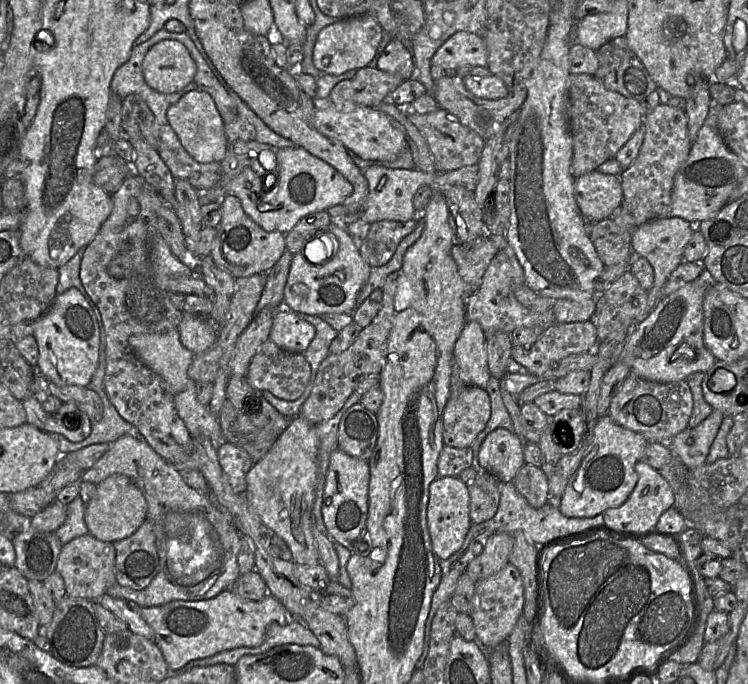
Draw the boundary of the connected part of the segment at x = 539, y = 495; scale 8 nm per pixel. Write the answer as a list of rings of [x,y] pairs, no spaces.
[[[524,463],[513,479],[516,490],[534,508],[548,501],[549,479],[541,467]]]

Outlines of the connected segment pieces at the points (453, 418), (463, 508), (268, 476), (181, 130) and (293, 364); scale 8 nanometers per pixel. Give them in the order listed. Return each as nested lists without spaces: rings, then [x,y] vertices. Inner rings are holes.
[[[464,386],[449,397],[443,412],[443,443],[454,448],[472,445],[491,416],[491,401],[485,389]]]
[[[458,476],[437,477],[429,487],[427,523],[432,548],[439,559],[446,559],[455,553],[463,544],[471,527],[470,497],[465,484]]]
[[[301,416],[290,419],[288,427],[273,447],[248,472],[244,493],[263,524],[286,542],[293,561],[301,565],[320,563],[312,532],[319,449],[315,428],[316,425]]]
[[[201,90],[183,95],[167,110],[167,120],[185,150],[199,163],[221,162],[226,154],[228,142],[224,122],[212,97]]]
[[[266,340],[253,356],[246,374],[248,384],[256,391],[269,391],[275,397],[293,401],[305,390],[311,376],[311,366],[302,353],[292,353]]]

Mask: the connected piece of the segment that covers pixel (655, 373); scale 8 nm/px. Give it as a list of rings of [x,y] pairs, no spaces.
[[[701,277],[662,297],[649,314],[632,328],[618,361],[627,365],[638,377],[661,383],[686,381],[693,373],[707,373],[717,360],[703,338],[703,299],[712,283]]]

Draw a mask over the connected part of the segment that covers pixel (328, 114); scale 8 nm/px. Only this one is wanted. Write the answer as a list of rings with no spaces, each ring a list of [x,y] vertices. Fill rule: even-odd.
[[[320,104],[313,114],[312,124],[319,133],[340,142],[364,160],[393,161],[407,149],[404,133],[376,108],[358,106],[351,110],[341,110],[331,104]]]

